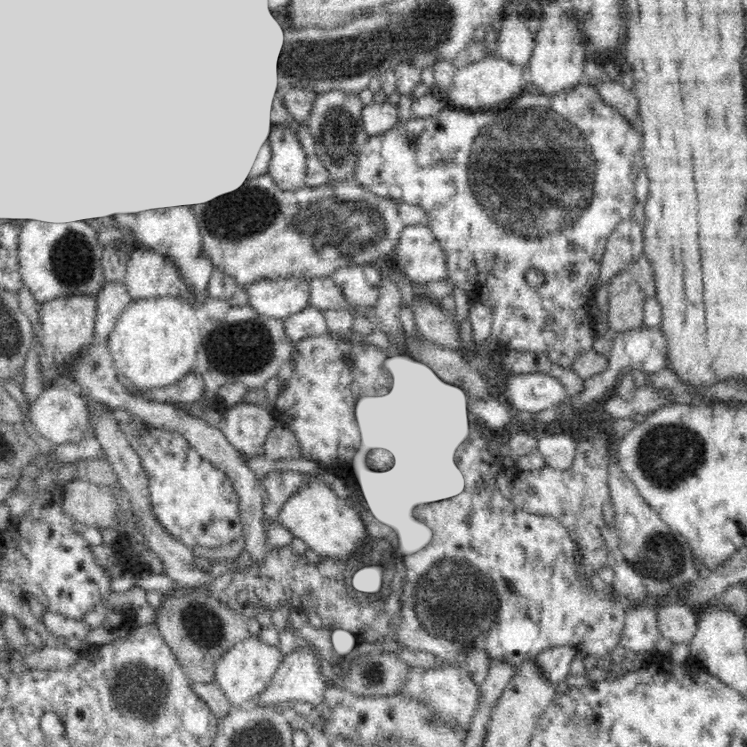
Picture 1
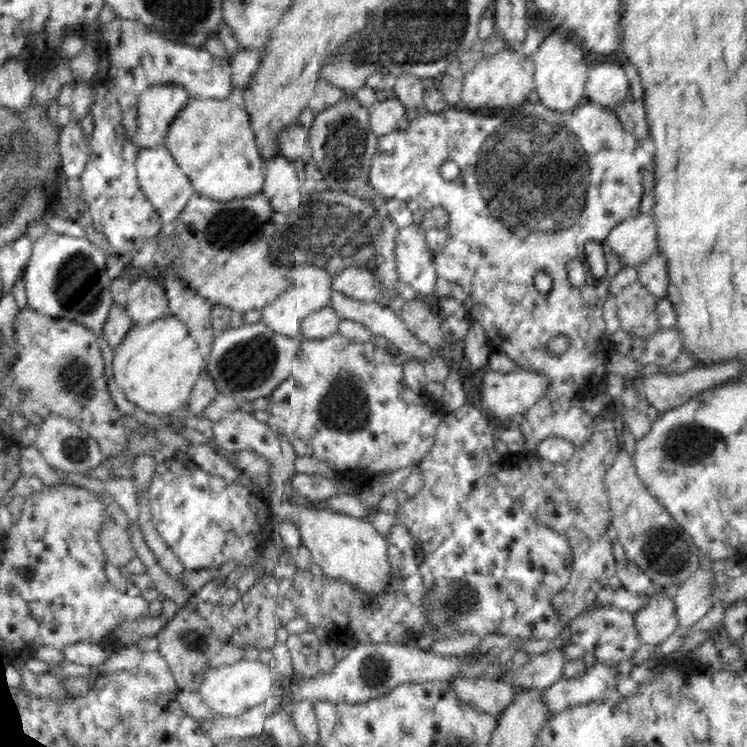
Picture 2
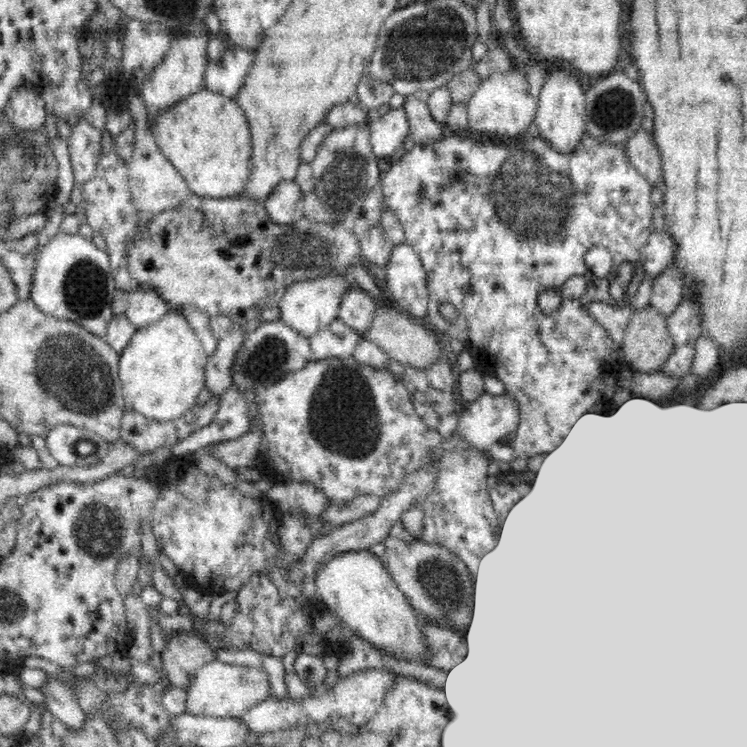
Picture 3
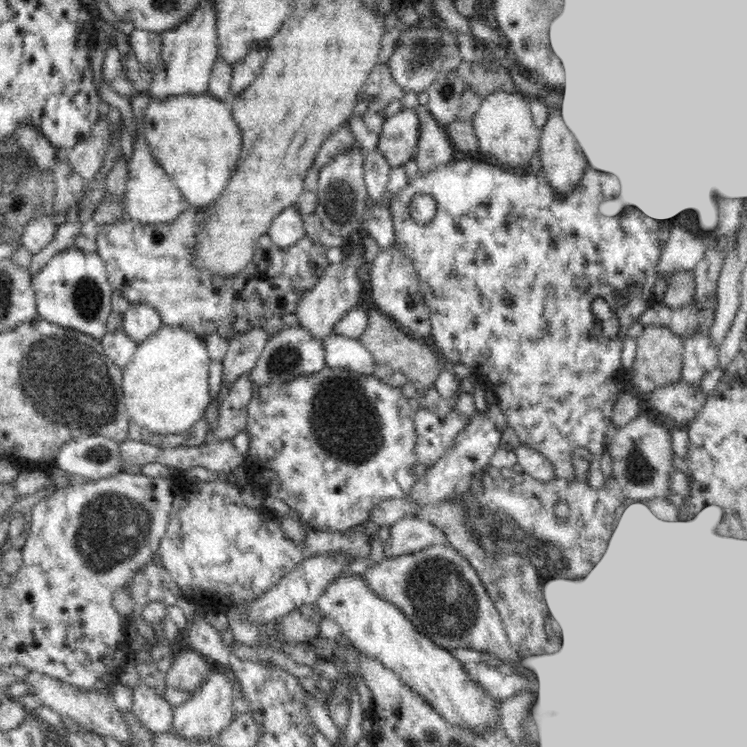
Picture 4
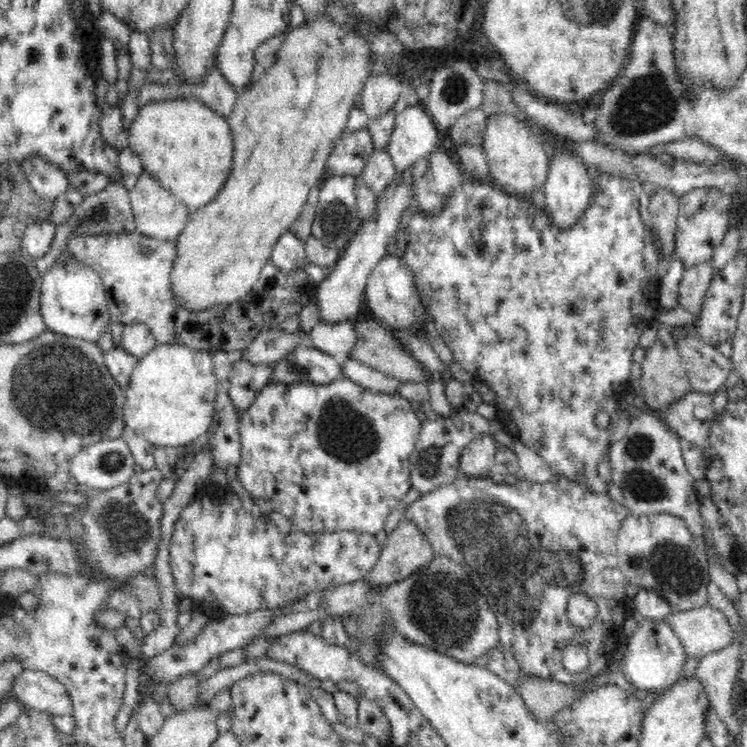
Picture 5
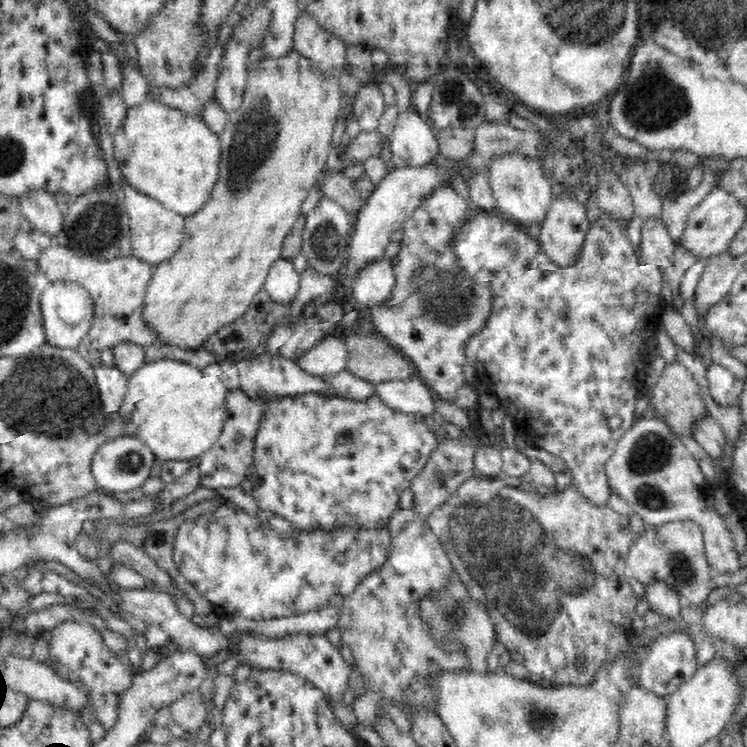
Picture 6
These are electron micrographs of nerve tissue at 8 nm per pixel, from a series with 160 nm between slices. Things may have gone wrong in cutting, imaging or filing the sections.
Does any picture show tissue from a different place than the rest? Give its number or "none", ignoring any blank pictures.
none

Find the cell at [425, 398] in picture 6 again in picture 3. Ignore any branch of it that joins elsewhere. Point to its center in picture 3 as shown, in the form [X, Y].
[337, 341]

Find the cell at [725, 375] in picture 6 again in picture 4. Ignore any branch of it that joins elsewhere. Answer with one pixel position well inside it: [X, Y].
[700, 355]

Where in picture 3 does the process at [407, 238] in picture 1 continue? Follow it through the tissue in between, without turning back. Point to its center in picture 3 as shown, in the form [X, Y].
[407, 282]

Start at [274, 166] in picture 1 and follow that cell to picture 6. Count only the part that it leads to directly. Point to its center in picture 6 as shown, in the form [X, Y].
[283, 283]

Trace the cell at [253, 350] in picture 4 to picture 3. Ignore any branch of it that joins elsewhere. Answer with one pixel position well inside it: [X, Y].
[218, 373]

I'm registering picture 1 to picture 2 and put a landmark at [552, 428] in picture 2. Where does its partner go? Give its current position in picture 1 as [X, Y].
[551, 437]

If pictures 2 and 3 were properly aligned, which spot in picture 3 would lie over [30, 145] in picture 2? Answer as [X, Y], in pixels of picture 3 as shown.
[31, 136]

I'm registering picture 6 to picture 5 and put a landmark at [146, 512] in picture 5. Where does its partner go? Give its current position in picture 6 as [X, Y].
[153, 510]

